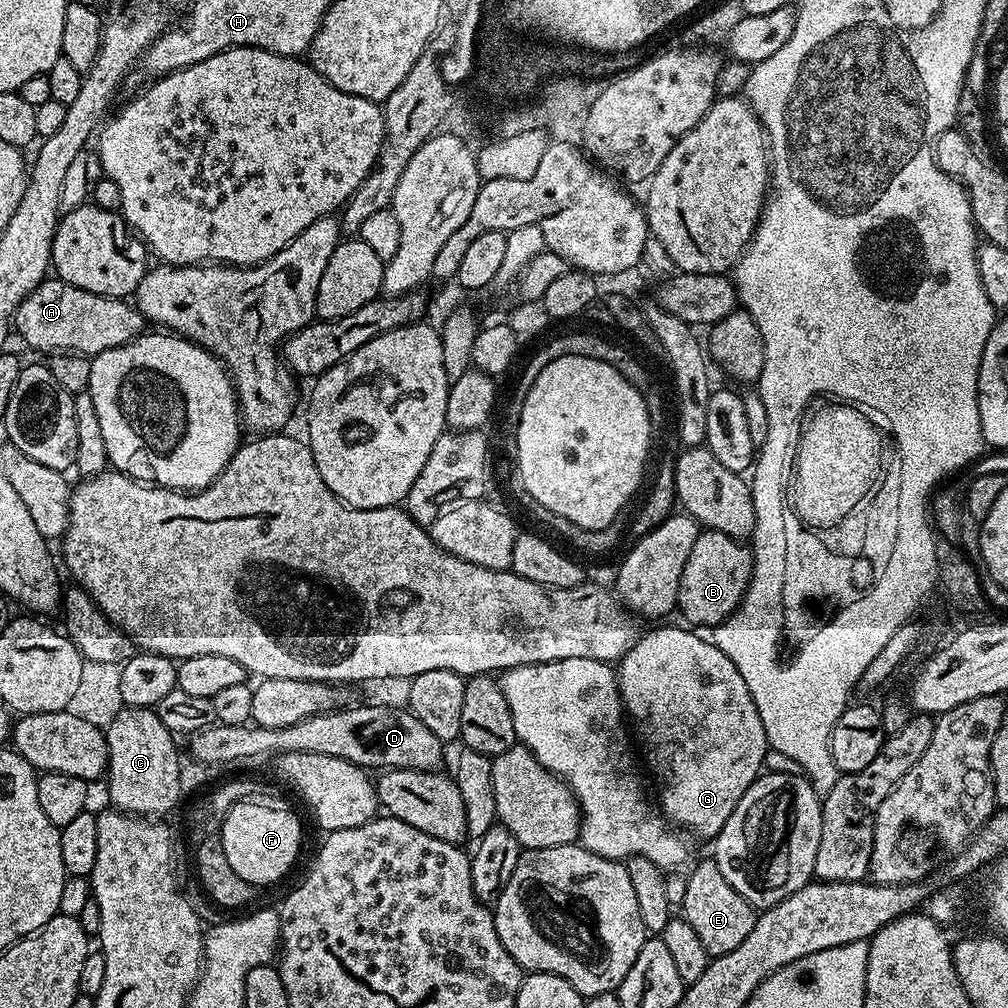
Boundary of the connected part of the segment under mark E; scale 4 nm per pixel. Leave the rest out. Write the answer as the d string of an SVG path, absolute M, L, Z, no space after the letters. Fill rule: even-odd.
M715 859L700 860L696 865L691 865L692 873L688 876L688 881L684 884L684 897L678 900L678 908L682 911L682 919L690 922L694 926L694 934L698 934L698 942L706 946L709 957L725 956L730 954L742 942L746 942L746 934L754 930L756 925L757 909L753 908L730 882L726 882L726 877L722 875L722 870L718 870Z

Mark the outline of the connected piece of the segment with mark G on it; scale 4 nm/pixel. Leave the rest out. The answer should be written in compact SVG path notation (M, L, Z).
M681 627L656 628L653 632L645 631L636 641L636 645L619 660L618 667L615 669L616 681L620 687L620 701L624 704L627 719L631 723L632 720L636 723L636 732L640 735L641 742L644 743L644 756L648 759L649 766L656 771L657 778L660 779L660 800L658 799L660 811L677 829L685 833L693 832L696 836L715 838L722 830L722 826L726 826L726 818L734 814L734 806L738 806L742 794L746 794L748 787L755 782L757 776L761 775L764 768L764 755L770 749L766 730L762 726L762 718L758 718L758 706L754 706L754 698L750 694L750 686L746 686L746 678L738 674L738 666L734 666L734 662L730 662L730 658L726 658L726 654L722 654L722 650L718 650L718 646L712 643L711 639L704 637L703 640L699 636L701 634L699 631Z

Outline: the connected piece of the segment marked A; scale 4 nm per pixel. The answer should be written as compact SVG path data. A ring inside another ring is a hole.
M45 278L16 308L14 332L36 352L97 356L114 346L129 344L145 331L146 321L127 299L99 296L70 286L59 278Z

